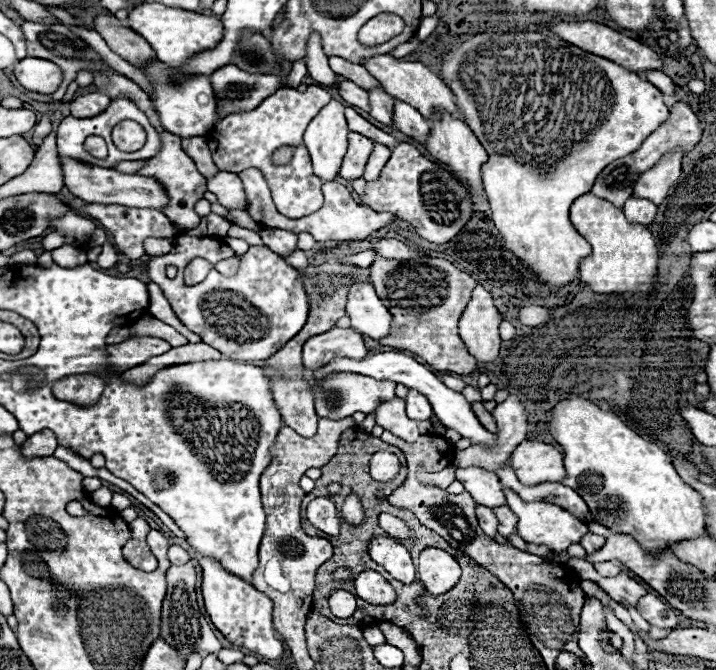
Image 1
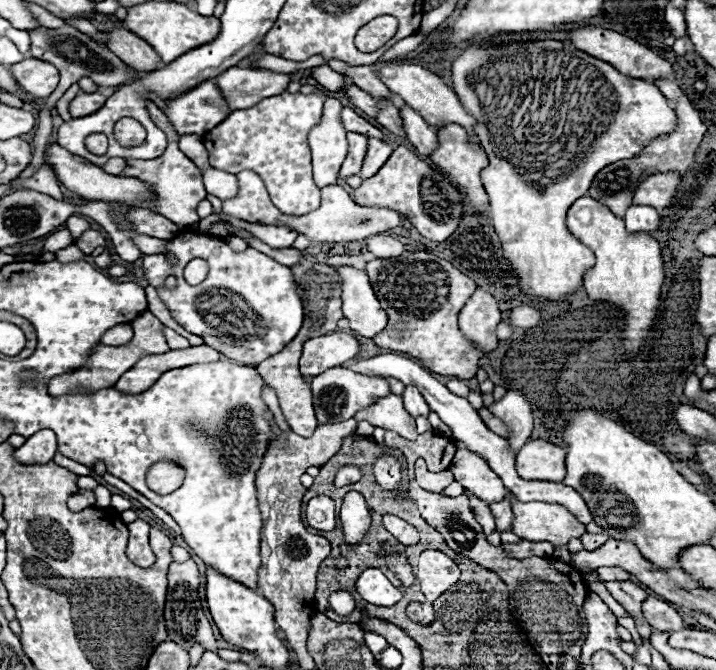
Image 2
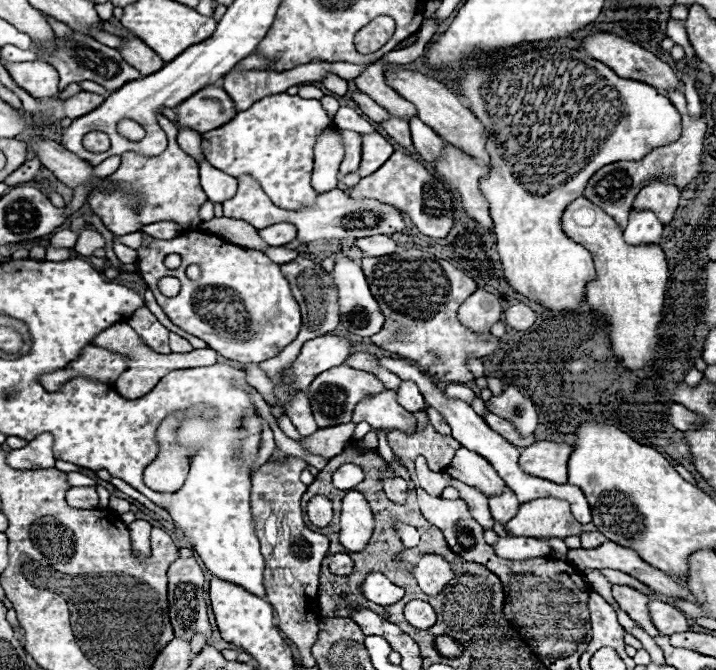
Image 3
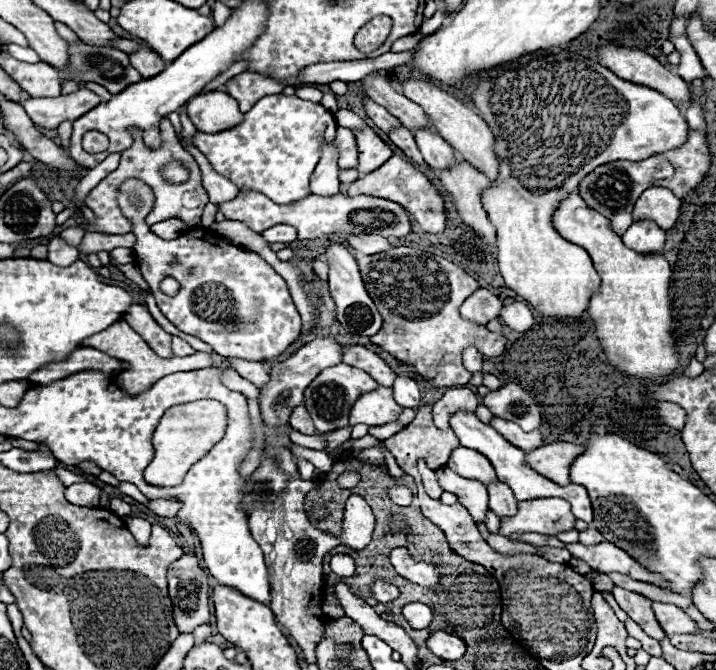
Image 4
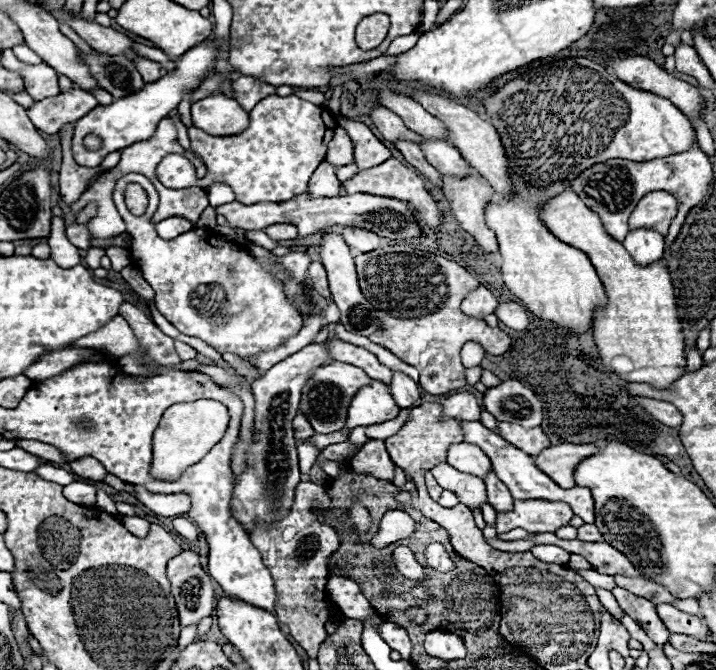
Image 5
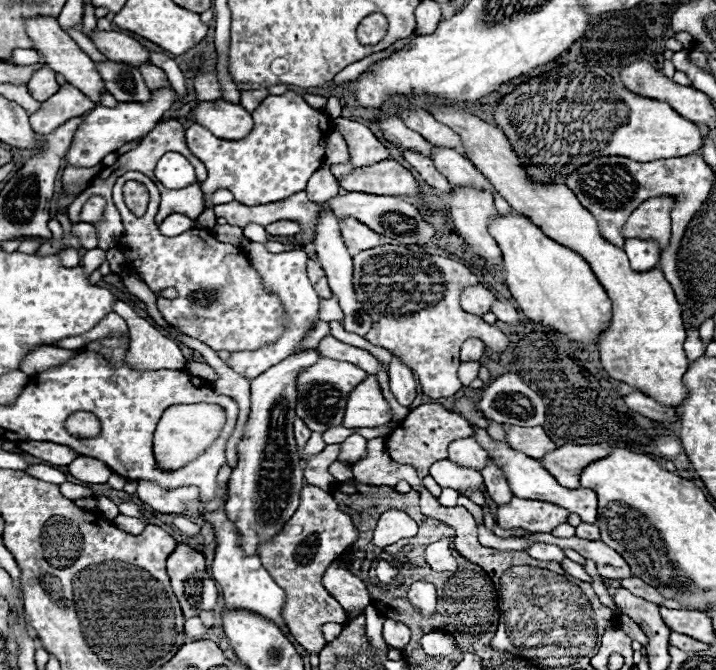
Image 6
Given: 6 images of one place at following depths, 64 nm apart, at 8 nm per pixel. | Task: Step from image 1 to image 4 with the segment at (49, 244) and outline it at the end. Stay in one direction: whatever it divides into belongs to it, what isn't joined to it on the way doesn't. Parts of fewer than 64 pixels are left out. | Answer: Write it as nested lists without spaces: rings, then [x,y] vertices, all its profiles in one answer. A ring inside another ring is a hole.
[[[76,226],[76,228],[66,228],[60,232],[60,238],[68,244],[68,246],[78,246],[82,242],[82,236],[84,236],[84,228],[82,226]]]

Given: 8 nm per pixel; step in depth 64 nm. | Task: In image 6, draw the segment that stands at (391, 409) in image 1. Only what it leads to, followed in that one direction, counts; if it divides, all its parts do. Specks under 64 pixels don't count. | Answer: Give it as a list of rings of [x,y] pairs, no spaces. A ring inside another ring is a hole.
[[[368,376],[362,384],[358,384],[346,406],[344,428],[376,428],[392,422],[390,404],[382,396],[380,384],[376,376]]]

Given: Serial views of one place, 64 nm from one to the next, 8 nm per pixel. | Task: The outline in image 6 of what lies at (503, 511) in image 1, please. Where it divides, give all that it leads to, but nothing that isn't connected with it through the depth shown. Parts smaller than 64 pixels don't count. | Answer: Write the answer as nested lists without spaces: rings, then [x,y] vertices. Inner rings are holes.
[[[490,460],[488,466],[482,470],[482,476],[484,476],[484,484],[486,484],[486,490],[488,490],[488,496],[490,500],[496,504],[496,506],[502,506],[502,504],[508,504],[512,500],[512,492],[500,472],[500,468]]]

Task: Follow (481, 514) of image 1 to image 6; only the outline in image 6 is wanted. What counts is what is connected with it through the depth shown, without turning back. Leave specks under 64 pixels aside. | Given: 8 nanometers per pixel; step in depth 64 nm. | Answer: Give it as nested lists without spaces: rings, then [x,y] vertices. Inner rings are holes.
[[[440,460],[440,462],[432,464],[430,476],[442,488],[452,488],[460,496],[466,496],[466,490],[470,490],[470,488],[476,488],[476,490],[484,492],[482,474],[478,474],[476,470],[470,470],[470,468],[462,468],[454,462],[448,462],[448,460]]]

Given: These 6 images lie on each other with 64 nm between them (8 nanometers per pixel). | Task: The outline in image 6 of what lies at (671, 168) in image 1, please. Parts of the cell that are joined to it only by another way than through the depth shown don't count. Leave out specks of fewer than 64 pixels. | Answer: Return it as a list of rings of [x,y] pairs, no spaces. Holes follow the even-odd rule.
[[[654,196],[652,200],[642,202],[624,226],[624,238],[630,236],[646,236],[658,240],[662,248],[666,248],[670,240],[670,212],[674,208],[674,198],[670,196]]]

